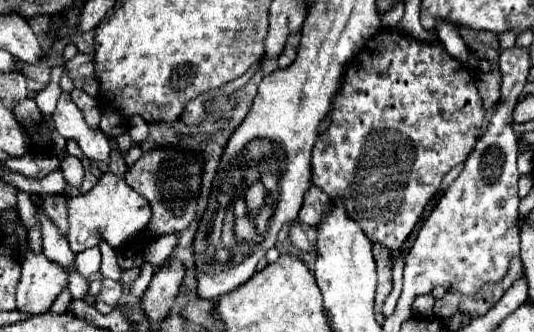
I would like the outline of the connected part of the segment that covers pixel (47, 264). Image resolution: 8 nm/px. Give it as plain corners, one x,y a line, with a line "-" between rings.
26,252
22,258
22,276
16,286
16,310
26,314
44,314
54,298
66,288
68,272
46,256

